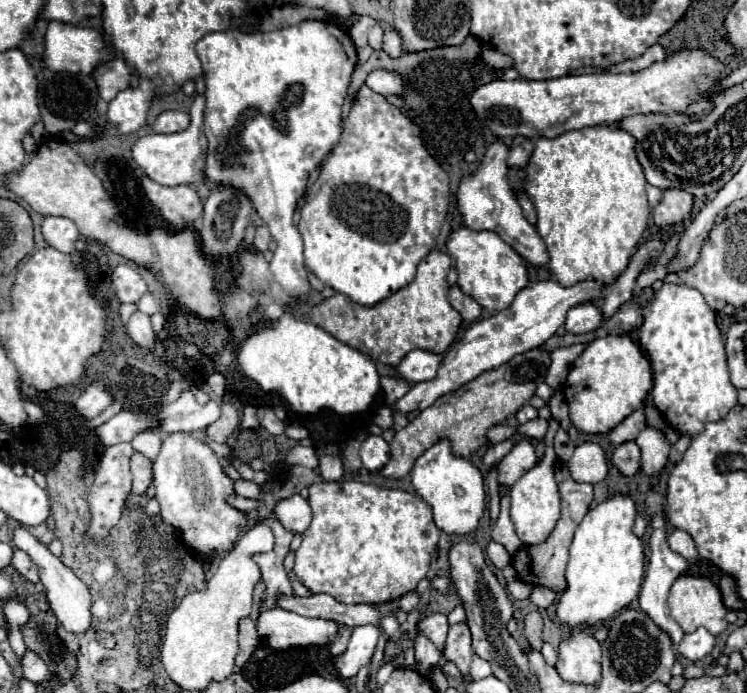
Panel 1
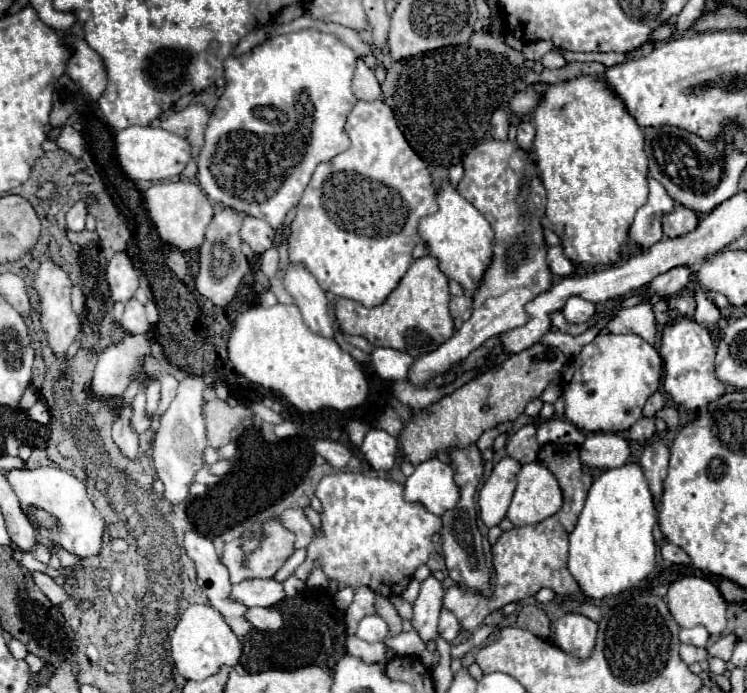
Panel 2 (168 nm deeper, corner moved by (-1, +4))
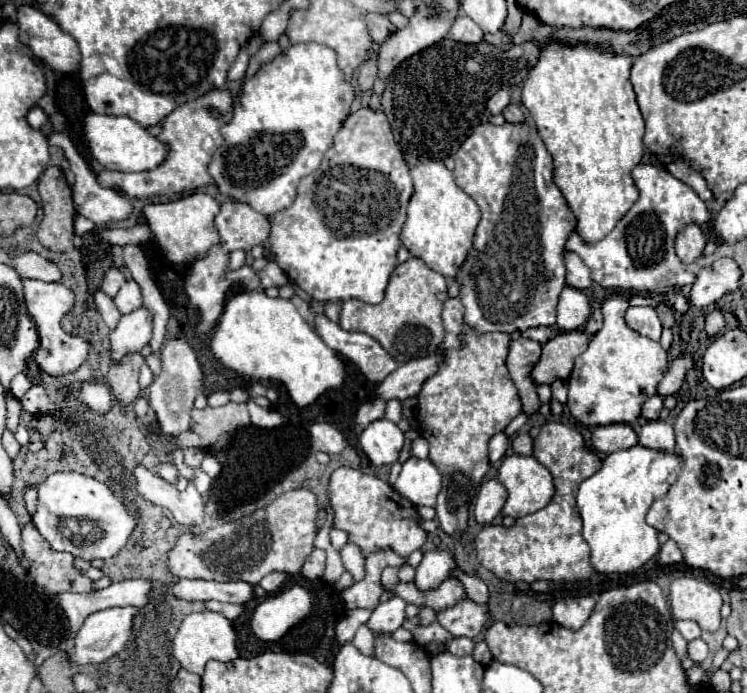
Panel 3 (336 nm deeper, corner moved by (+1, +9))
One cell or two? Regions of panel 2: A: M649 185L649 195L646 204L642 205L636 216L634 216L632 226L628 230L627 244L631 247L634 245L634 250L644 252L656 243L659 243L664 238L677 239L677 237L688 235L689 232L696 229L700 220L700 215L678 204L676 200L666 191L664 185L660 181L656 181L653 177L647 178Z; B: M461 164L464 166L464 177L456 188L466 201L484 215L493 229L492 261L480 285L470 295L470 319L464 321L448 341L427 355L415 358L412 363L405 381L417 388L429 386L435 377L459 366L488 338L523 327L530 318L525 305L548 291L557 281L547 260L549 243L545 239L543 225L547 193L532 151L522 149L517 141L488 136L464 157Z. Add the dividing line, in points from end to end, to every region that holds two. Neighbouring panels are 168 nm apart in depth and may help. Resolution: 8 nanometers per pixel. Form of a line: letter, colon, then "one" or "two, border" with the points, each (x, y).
A: two, border (678, 204), (661, 218), (661, 226), (665, 237)
B: one

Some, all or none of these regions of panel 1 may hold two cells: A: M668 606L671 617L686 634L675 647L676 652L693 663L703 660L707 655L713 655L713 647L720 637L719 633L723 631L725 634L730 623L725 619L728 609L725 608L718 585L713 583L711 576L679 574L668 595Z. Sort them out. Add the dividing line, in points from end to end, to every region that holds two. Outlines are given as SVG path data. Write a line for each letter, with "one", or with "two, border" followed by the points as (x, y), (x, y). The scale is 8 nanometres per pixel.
A: two, border (686, 634), (699, 626), (703, 626), (717, 638)

